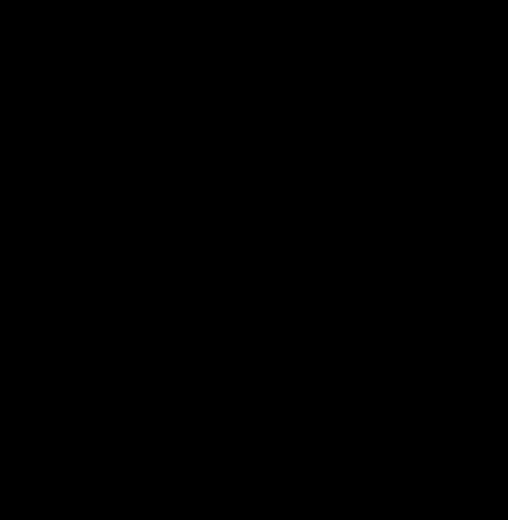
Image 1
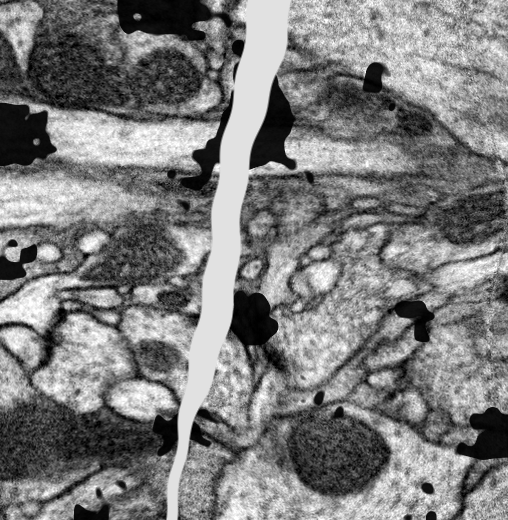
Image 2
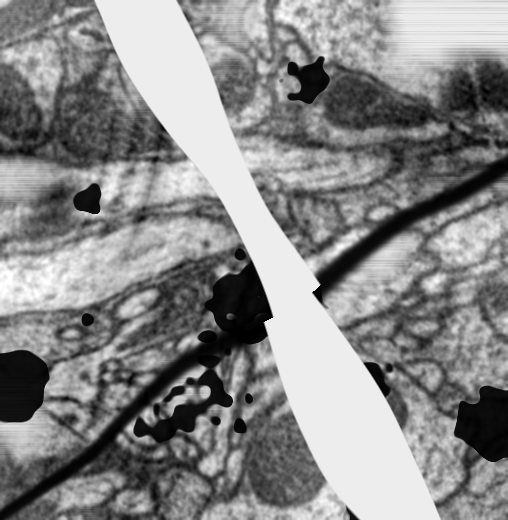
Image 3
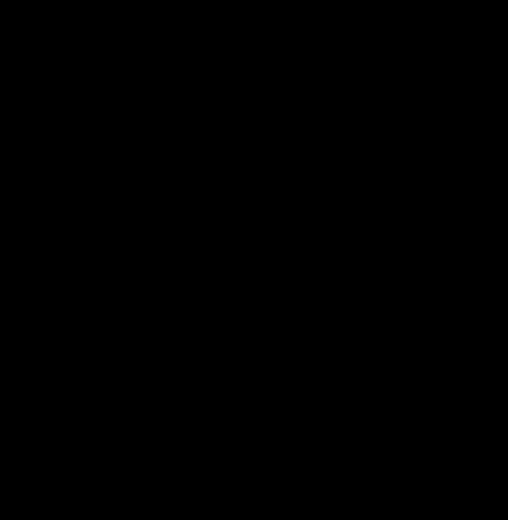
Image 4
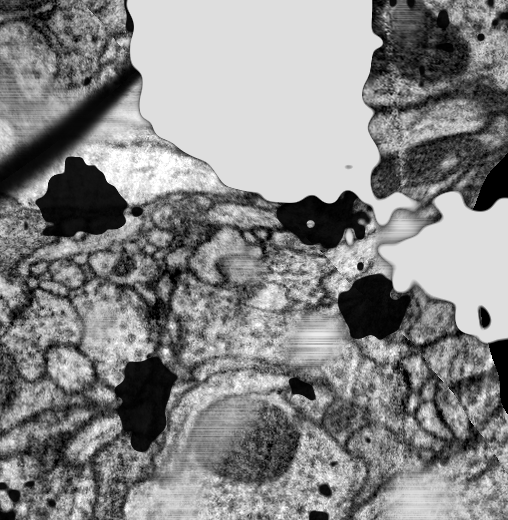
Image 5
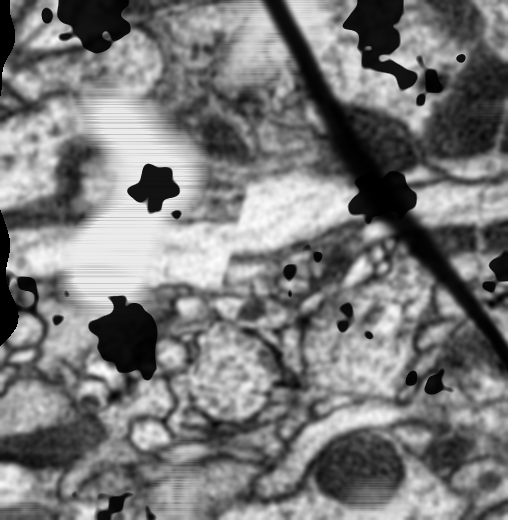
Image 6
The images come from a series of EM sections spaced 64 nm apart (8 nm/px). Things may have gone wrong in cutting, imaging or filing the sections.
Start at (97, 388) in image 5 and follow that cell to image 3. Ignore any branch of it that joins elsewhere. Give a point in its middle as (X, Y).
(180, 451)

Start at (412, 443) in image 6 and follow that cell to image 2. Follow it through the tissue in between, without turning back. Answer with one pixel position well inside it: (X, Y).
(411, 405)

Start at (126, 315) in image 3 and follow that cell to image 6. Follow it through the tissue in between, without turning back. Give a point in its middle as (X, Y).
(191, 309)

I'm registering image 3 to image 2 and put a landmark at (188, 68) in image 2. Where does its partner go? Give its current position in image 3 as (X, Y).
(242, 76)

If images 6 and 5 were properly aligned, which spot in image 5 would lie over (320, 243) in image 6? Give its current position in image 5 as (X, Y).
(180, 204)

